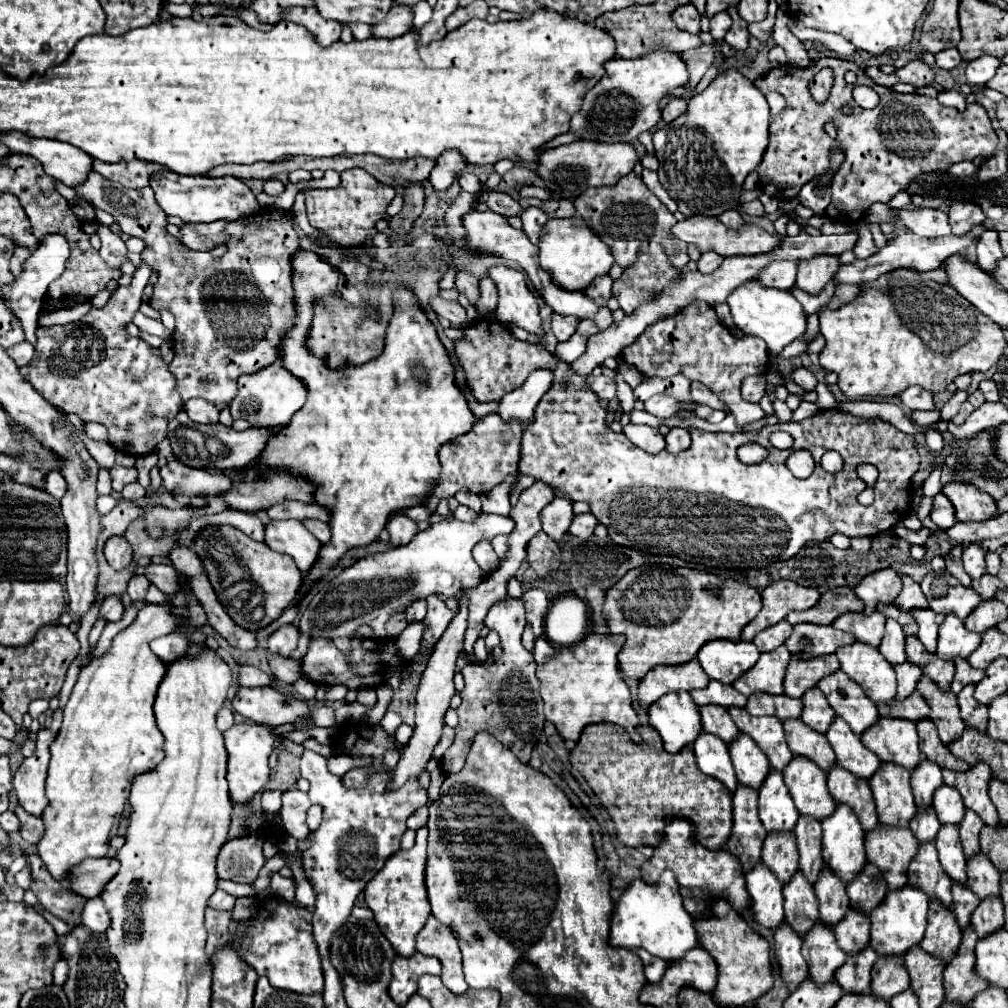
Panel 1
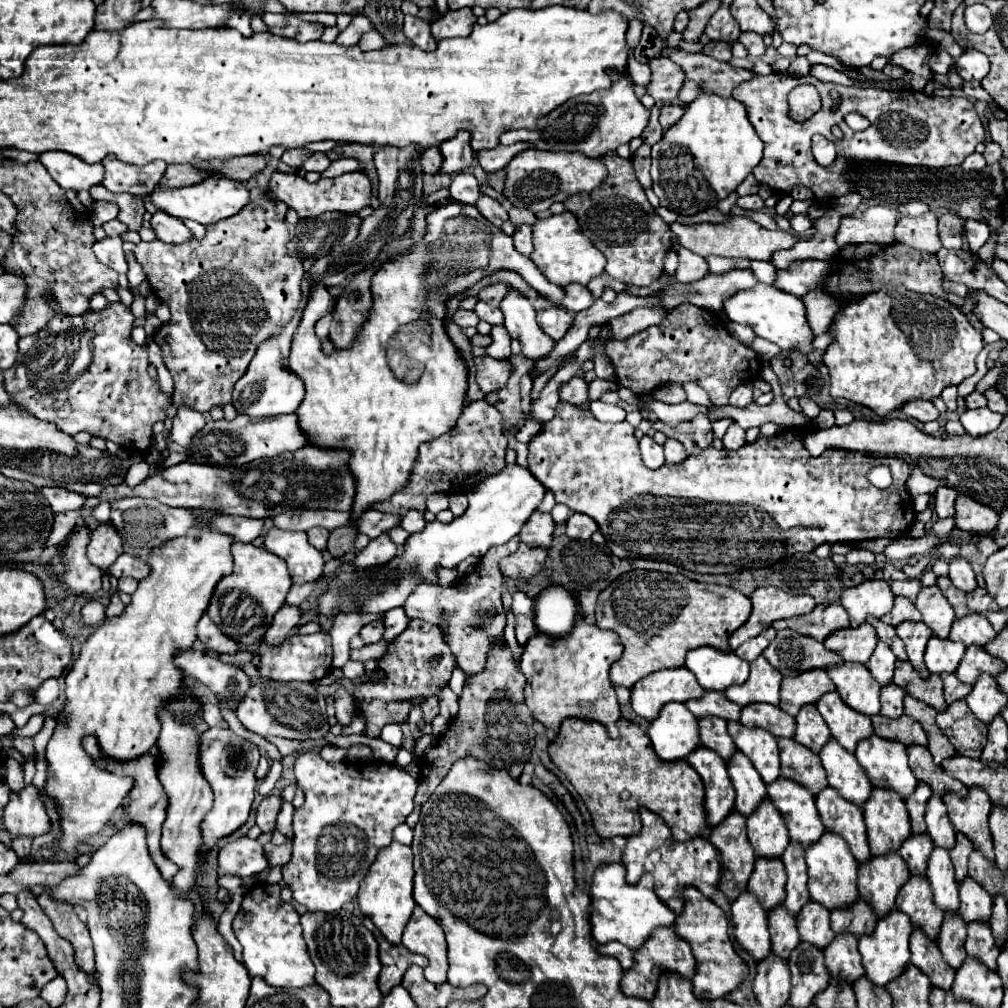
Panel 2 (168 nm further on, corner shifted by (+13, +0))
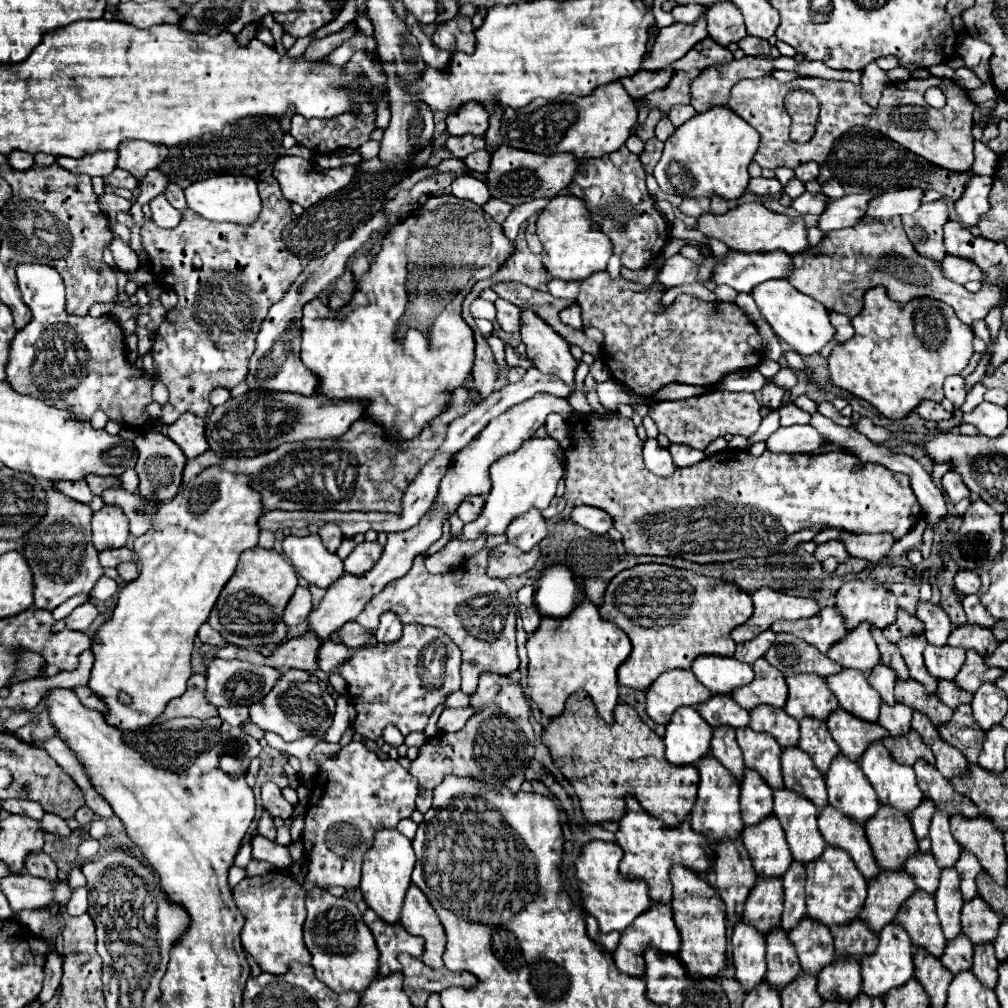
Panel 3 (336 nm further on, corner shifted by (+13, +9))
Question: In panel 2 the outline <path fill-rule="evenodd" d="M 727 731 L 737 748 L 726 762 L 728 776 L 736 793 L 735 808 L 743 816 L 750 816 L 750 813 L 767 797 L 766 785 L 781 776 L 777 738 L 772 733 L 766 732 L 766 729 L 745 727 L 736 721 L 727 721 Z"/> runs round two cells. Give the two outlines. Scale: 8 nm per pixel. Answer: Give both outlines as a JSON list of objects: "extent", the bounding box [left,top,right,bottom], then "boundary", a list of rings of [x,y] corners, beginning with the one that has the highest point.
[{"extent":[727,721,781,784],"boundary":[[[727,721],[727,731],[737,750],[748,756],[764,783],[770,784],[781,776],[781,760],[777,738],[766,729],[745,727],[736,721]]]},{"extent":[726,750,767,816],"boundary":[[[739,750],[732,754],[726,765],[736,793],[735,808],[743,816],[750,816],[750,813],[767,797],[767,783],[759,777],[749,757],[743,756]]]}]

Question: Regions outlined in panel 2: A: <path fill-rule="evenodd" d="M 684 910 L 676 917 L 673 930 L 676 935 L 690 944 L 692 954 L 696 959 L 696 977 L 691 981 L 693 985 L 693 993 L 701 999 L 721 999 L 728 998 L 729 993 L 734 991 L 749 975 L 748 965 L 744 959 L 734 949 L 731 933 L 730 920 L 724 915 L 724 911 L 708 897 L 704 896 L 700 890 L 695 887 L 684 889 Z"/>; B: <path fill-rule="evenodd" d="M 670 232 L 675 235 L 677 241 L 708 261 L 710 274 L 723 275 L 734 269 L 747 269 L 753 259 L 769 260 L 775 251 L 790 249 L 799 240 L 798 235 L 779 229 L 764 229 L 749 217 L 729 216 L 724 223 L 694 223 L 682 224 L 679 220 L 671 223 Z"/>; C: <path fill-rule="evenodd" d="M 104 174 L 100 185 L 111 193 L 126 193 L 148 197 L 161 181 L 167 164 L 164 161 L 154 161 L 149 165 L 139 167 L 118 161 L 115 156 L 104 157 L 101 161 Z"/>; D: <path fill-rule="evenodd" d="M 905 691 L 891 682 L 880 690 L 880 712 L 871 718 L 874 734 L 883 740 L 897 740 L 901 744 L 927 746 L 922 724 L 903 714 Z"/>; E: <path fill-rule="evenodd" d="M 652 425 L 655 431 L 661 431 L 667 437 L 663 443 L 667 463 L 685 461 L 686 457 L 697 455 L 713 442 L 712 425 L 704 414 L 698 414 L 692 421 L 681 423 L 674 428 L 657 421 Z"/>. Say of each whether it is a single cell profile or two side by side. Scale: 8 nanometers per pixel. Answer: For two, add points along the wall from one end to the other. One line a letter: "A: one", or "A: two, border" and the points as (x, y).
A: one
B: two, border (705, 257), (710, 254), (727, 257), (744, 256), (751, 260)
C: one
D: two, border (879, 713), (892, 719), (903, 715)
E: two, border (667, 438), (675, 438), (689, 454)

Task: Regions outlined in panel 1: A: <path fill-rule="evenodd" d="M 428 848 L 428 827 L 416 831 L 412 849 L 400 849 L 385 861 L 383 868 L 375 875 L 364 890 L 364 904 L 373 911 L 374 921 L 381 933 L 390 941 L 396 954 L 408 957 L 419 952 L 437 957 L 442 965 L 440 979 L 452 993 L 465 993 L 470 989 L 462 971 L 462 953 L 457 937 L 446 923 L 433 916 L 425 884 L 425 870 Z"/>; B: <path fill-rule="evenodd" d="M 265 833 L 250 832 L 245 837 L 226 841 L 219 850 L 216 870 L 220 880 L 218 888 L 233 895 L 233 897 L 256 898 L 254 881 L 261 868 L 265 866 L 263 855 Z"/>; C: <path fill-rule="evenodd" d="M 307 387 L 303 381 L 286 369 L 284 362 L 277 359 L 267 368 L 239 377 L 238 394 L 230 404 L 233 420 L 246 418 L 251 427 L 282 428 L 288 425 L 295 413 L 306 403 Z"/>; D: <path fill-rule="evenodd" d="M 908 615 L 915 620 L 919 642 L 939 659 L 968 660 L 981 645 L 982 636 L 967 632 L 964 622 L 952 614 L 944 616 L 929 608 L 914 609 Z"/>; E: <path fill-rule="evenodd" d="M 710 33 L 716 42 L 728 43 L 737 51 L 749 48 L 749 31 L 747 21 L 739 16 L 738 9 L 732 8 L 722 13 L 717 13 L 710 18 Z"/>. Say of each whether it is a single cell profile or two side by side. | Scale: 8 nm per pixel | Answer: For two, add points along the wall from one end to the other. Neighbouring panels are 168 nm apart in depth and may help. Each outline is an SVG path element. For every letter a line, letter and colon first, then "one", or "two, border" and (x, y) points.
A: two, border (432, 914), (416, 934), (416, 951)
B: two, border (220, 879), (236, 881), (252, 884)
C: one
D: two, border (945, 616), (937, 630), (936, 653)
E: two, border (728, 11), (731, 26), (725, 33), (723, 40)

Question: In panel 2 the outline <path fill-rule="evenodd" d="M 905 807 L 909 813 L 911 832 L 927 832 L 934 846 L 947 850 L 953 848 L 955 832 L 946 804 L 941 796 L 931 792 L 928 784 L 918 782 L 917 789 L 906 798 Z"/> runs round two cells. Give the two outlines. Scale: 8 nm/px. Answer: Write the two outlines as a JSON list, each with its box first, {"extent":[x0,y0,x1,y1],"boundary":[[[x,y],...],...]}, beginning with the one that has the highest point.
[{"extent":[905,782,933,833],"boundary":[[[918,782],[917,789],[910,794],[905,800],[905,807],[909,813],[909,820],[911,823],[911,832],[922,833],[927,832],[925,823],[925,809],[926,803],[929,802],[933,792],[928,784]]]},{"extent":[925,793,955,850],"boundary":[[[933,793],[926,803],[925,823],[934,846],[947,850],[953,848],[955,842],[953,825],[949,819],[946,804],[937,793]]]}]

